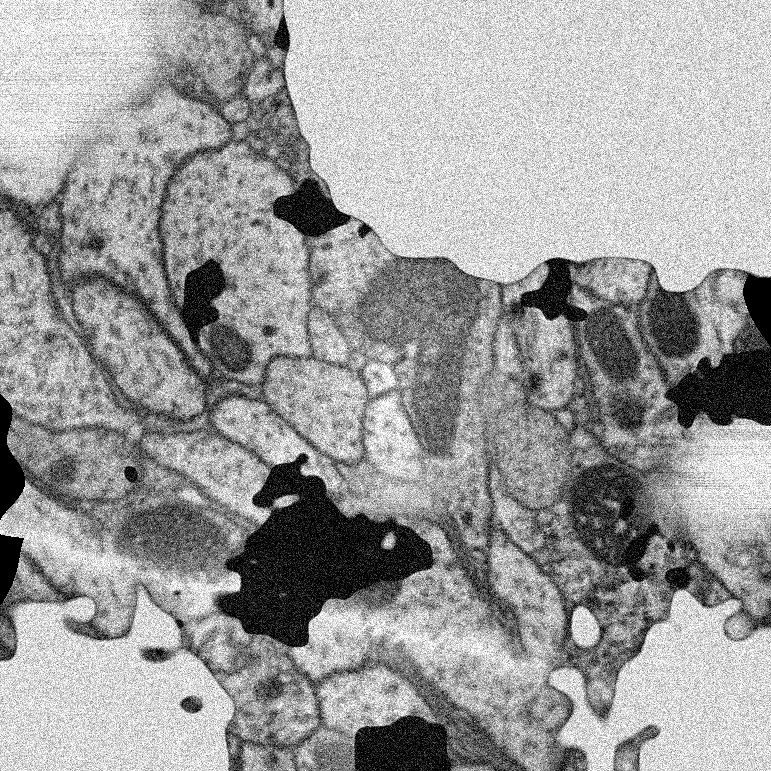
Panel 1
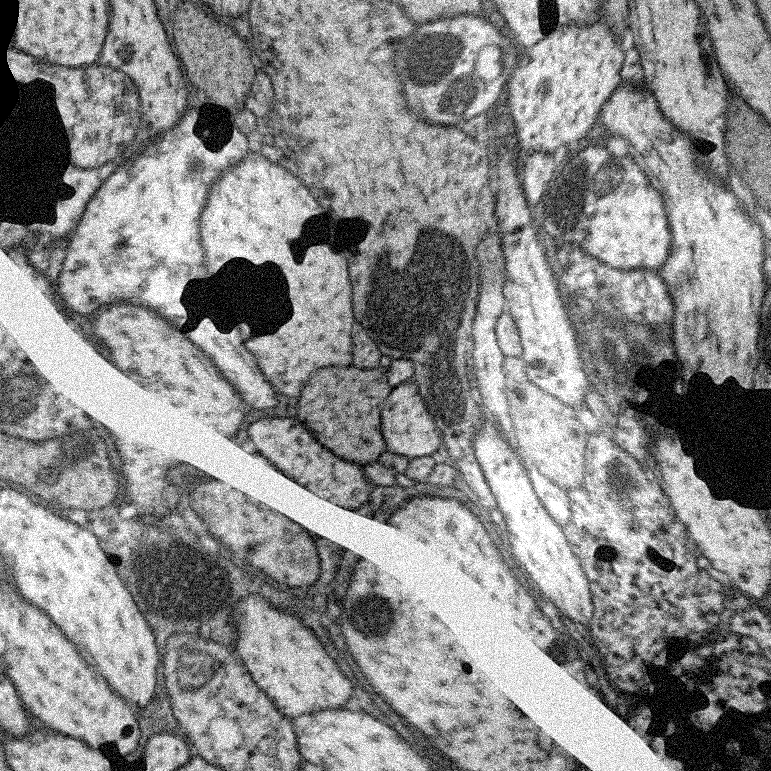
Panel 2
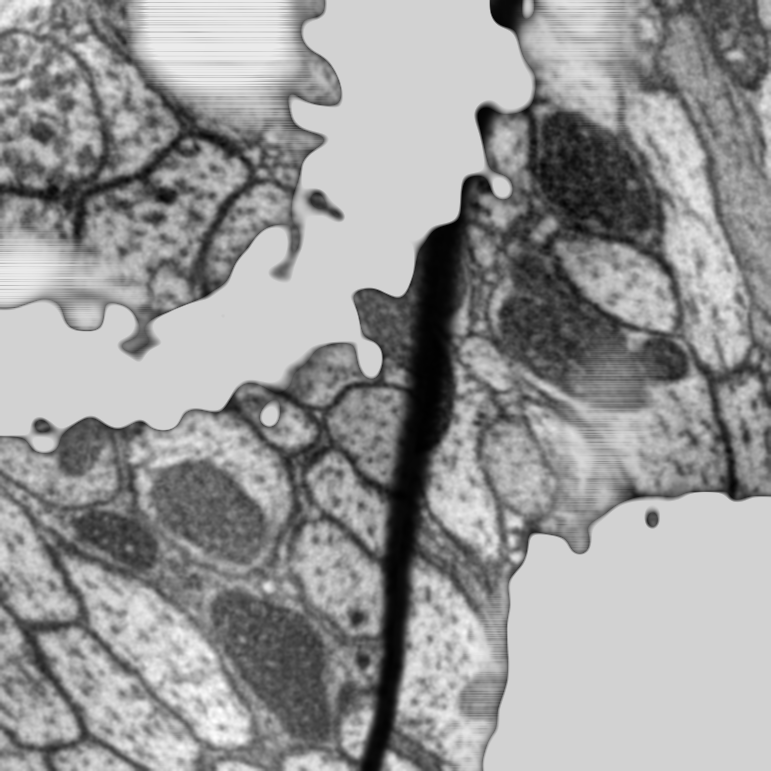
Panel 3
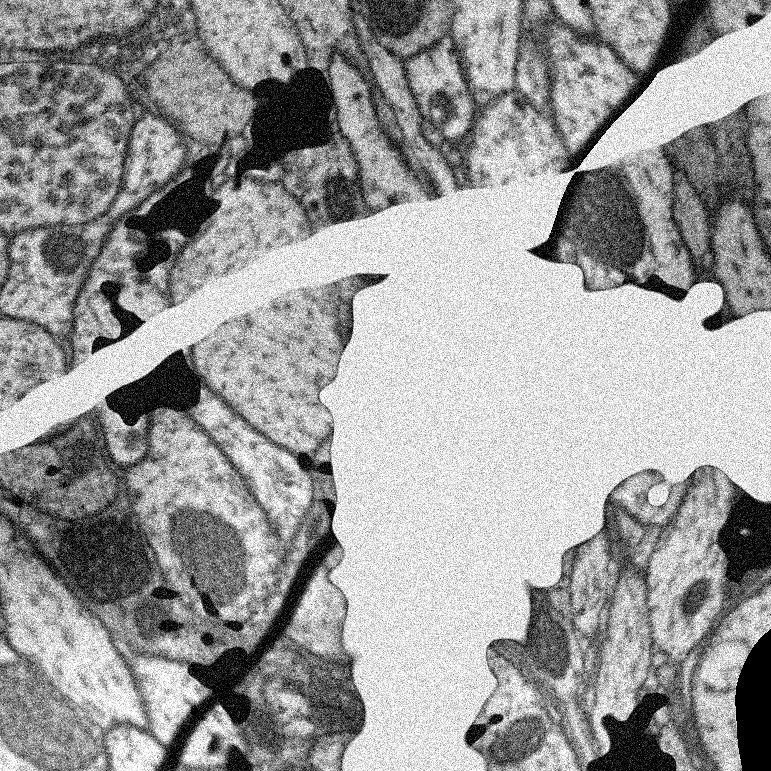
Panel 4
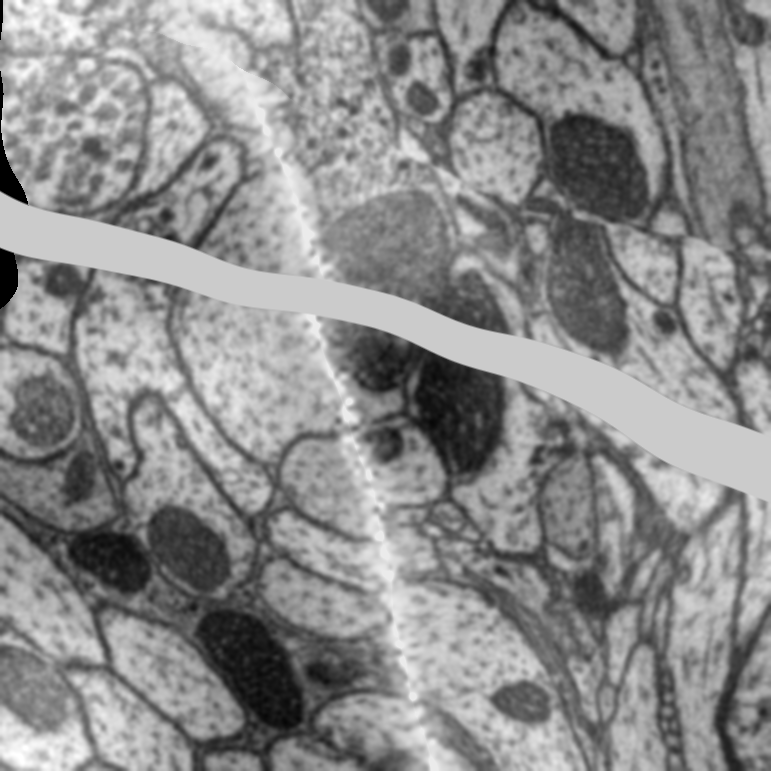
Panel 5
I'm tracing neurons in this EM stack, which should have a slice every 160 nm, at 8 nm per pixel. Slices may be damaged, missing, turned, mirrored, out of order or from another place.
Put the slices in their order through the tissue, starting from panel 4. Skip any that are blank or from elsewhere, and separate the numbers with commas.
4, 5, 3, 2, 1

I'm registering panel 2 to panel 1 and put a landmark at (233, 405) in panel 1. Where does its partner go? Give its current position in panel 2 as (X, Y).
(264, 409)

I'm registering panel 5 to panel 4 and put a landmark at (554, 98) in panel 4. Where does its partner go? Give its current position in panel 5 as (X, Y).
(526, 102)

